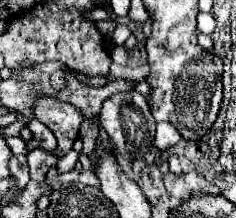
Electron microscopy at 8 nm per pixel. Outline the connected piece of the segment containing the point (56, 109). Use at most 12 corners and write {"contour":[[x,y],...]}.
{"contour":[[38,100],[34,114],[58,140],[56,156],[70,152],[84,122],[74,106]]}

